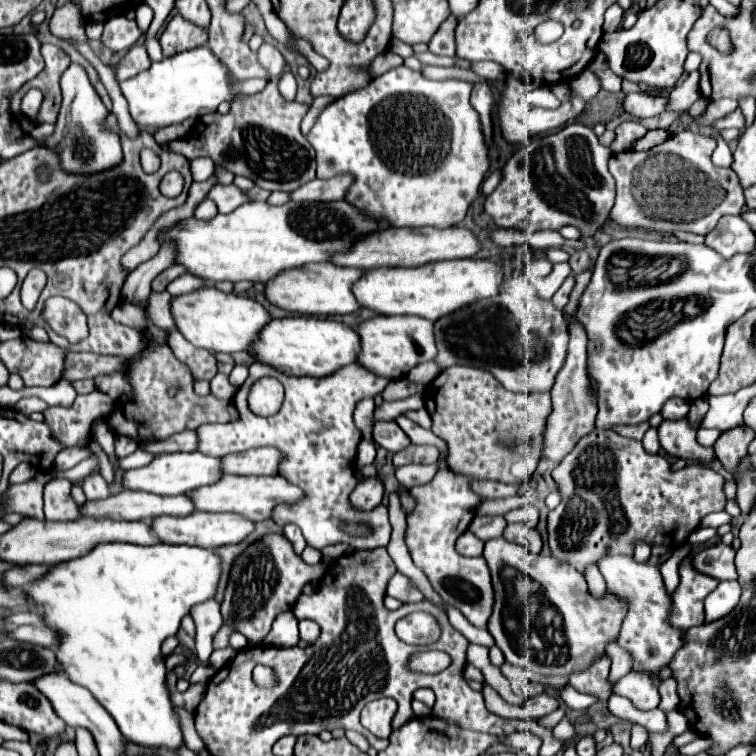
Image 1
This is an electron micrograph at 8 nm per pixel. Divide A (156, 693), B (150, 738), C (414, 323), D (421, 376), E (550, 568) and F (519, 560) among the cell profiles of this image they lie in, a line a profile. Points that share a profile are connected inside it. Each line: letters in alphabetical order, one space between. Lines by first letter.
A B
C
D
E F

